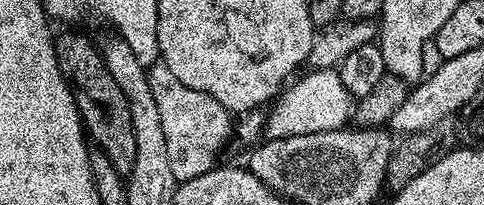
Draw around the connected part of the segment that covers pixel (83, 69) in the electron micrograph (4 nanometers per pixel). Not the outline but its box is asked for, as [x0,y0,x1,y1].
[55,33,137,174]

